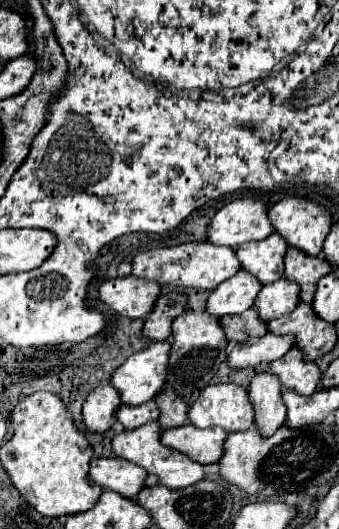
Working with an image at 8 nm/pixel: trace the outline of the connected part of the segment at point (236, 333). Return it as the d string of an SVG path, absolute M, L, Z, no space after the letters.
M249 308L243 314L233 314L227 318L221 318L221 324L227 334L227 340L233 344L245 342L247 338L255 338L255 336L265 336L269 332L267 322L263 322L259 318L255 308Z

